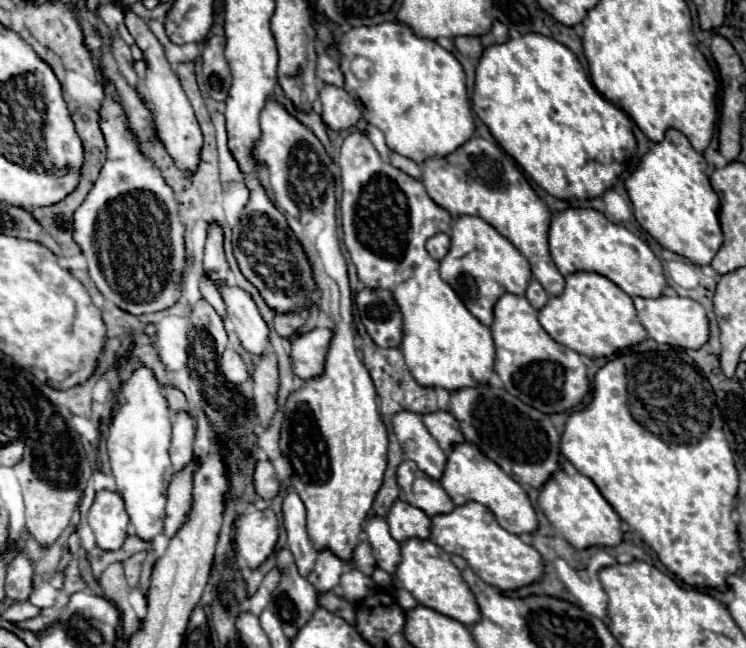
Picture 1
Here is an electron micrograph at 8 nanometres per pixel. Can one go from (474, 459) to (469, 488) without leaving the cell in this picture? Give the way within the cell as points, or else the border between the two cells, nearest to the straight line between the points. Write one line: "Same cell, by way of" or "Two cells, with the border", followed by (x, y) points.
Same cell, by way of (480, 475)

